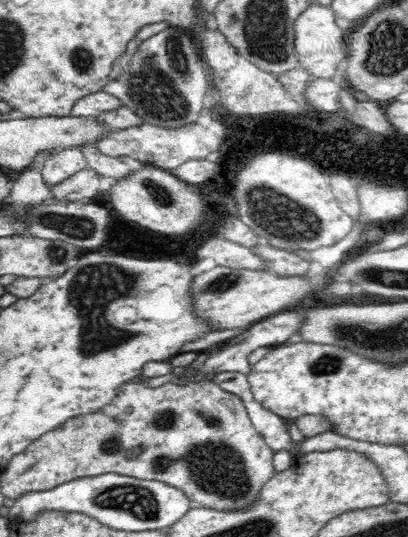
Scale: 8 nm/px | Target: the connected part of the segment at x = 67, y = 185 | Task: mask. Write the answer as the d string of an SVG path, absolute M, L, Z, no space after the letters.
M90 167L50 187L53 203L93 200L98 193L99 175Z

